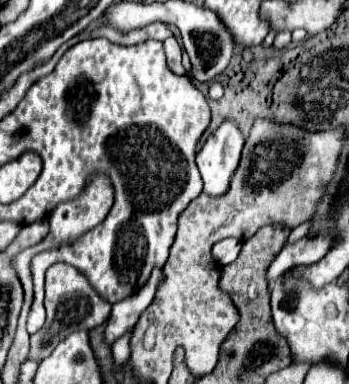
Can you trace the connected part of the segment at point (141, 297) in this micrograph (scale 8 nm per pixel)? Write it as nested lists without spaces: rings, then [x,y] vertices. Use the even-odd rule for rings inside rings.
[[[162,269],[152,271],[148,283],[136,295],[126,297],[112,305],[112,313],[104,329],[104,343],[112,345],[116,339],[120,339],[124,333],[128,333],[136,325],[142,311],[152,303],[160,279],[162,279]]]

